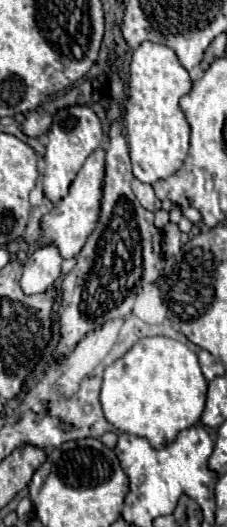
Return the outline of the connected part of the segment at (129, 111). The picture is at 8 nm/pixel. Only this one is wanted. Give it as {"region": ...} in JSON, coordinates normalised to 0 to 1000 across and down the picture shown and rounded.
{"region":[[[634,78],[573,116],[573,154],[564,154],[564,188],[555,188],[555,260],[581,302],[581,328],[634,347],[678,347],[731,340],[802,317],[802,306],[828,290],[837,241],[793,211],[793,184],[846,169],[846,150],[828,135],[793,123],[775,101],[670,78]]]}

